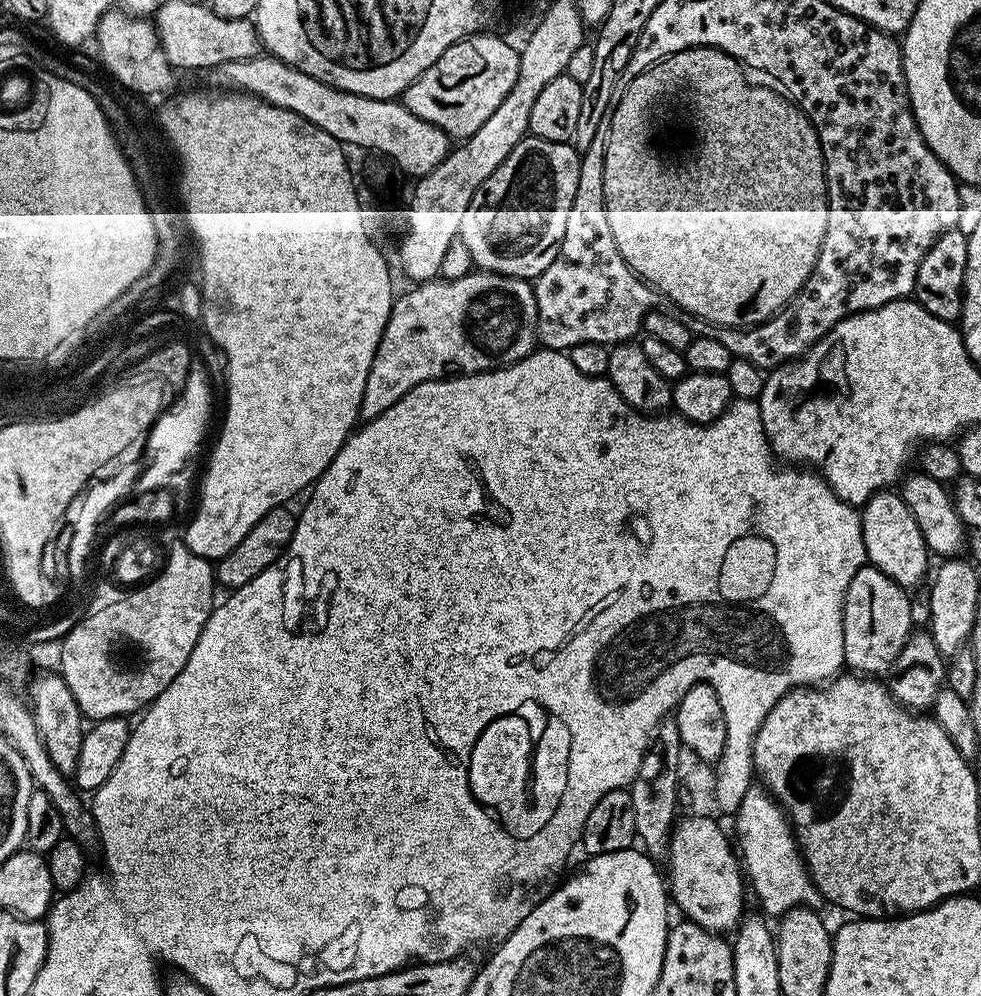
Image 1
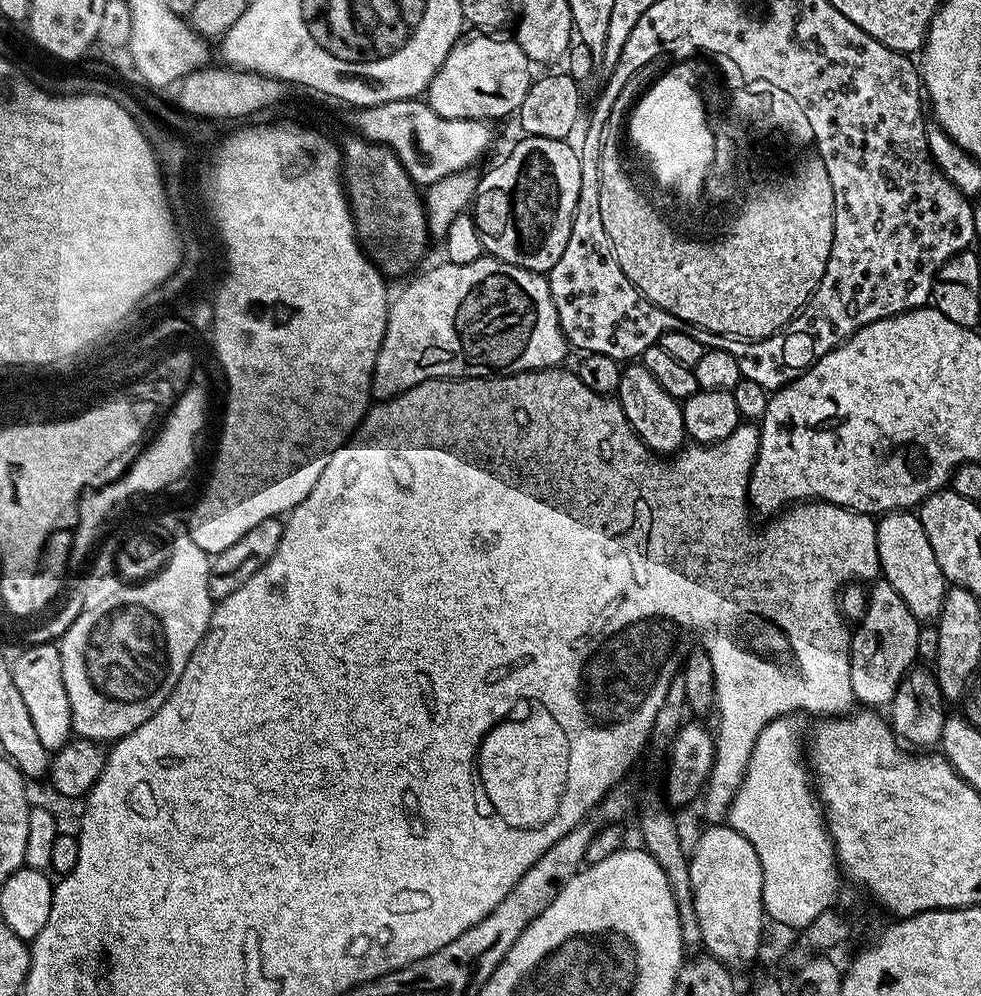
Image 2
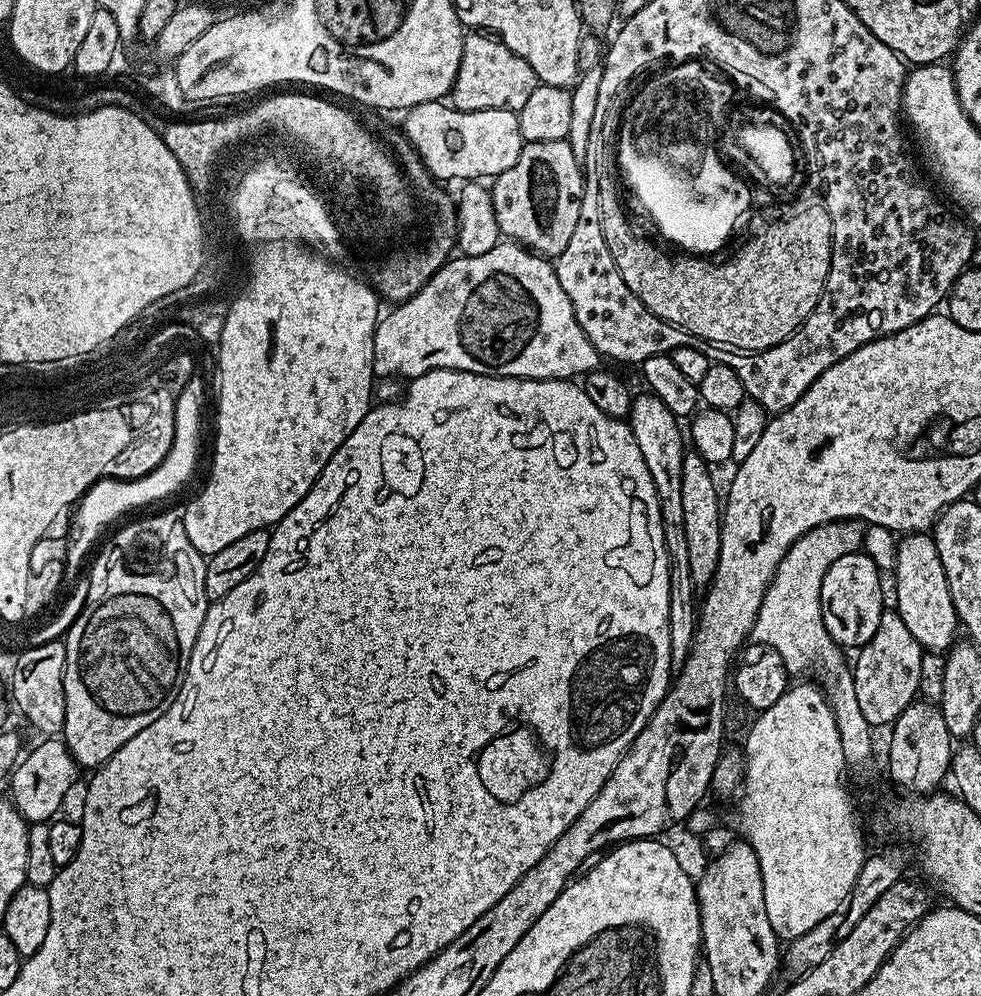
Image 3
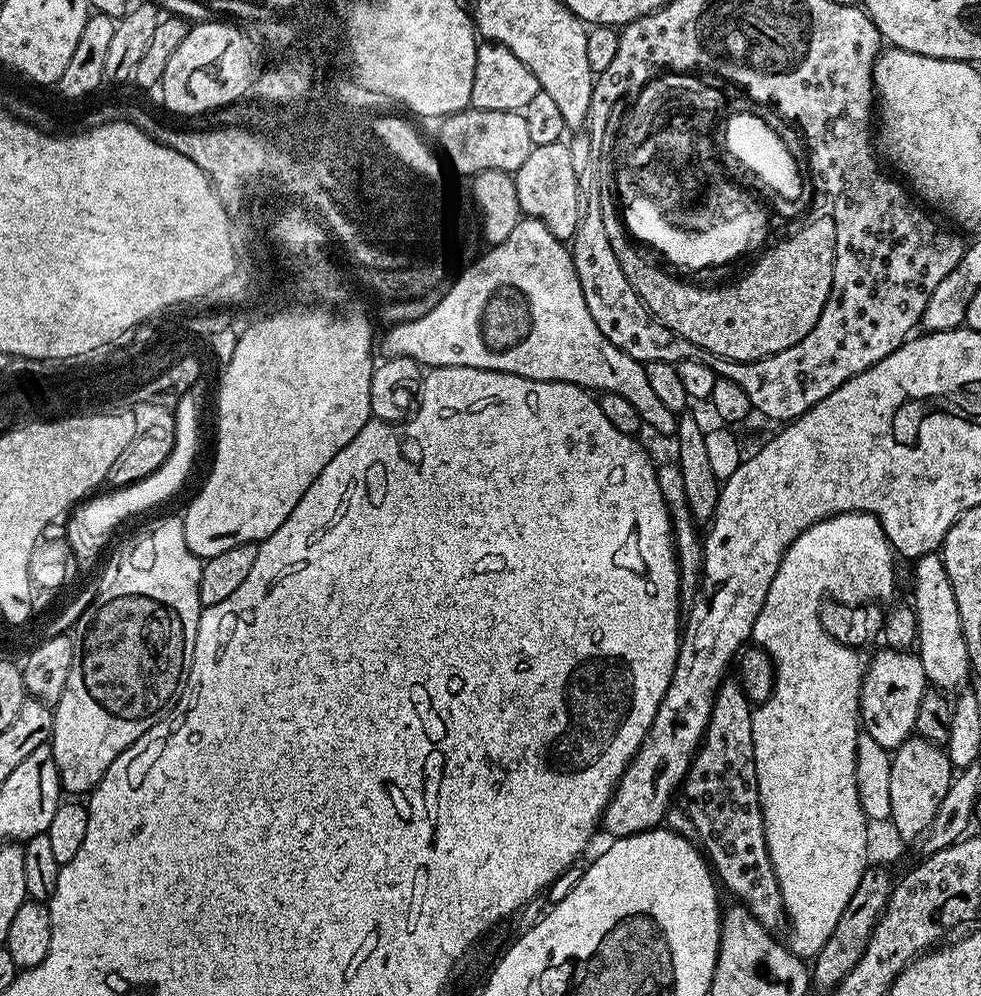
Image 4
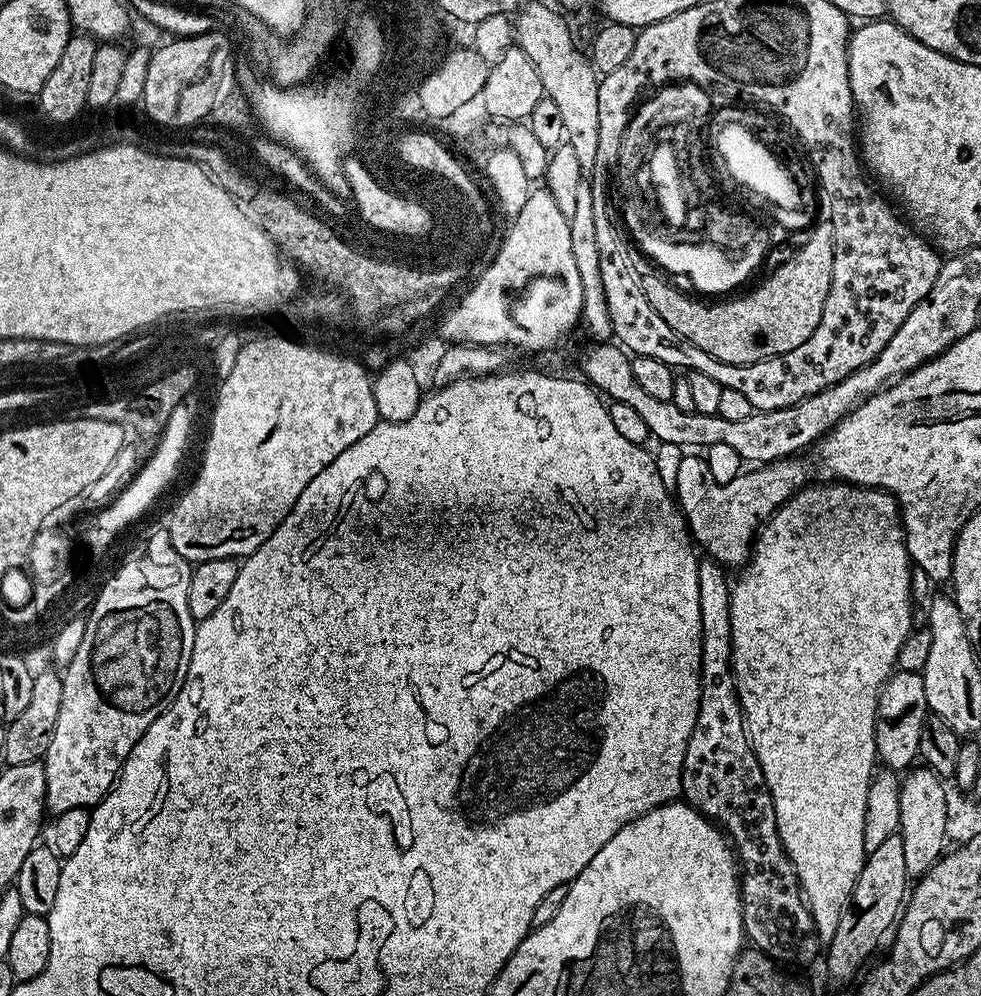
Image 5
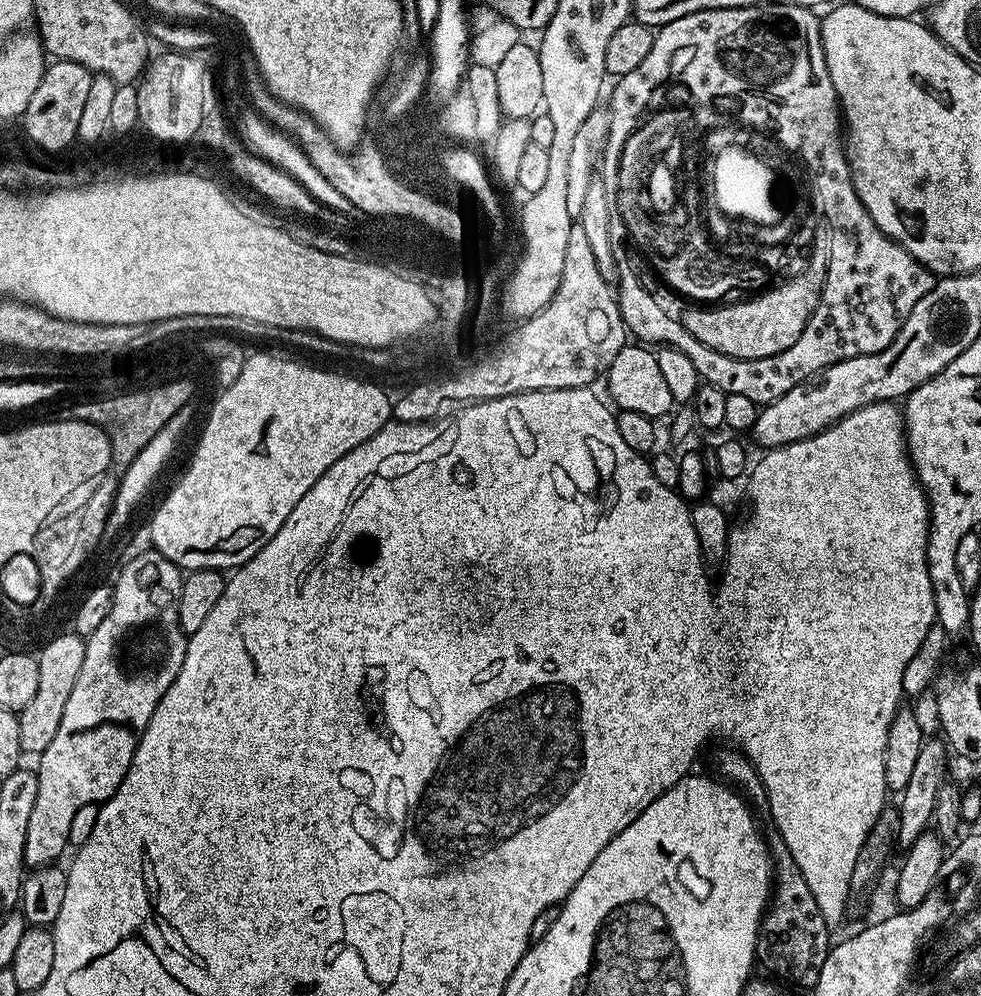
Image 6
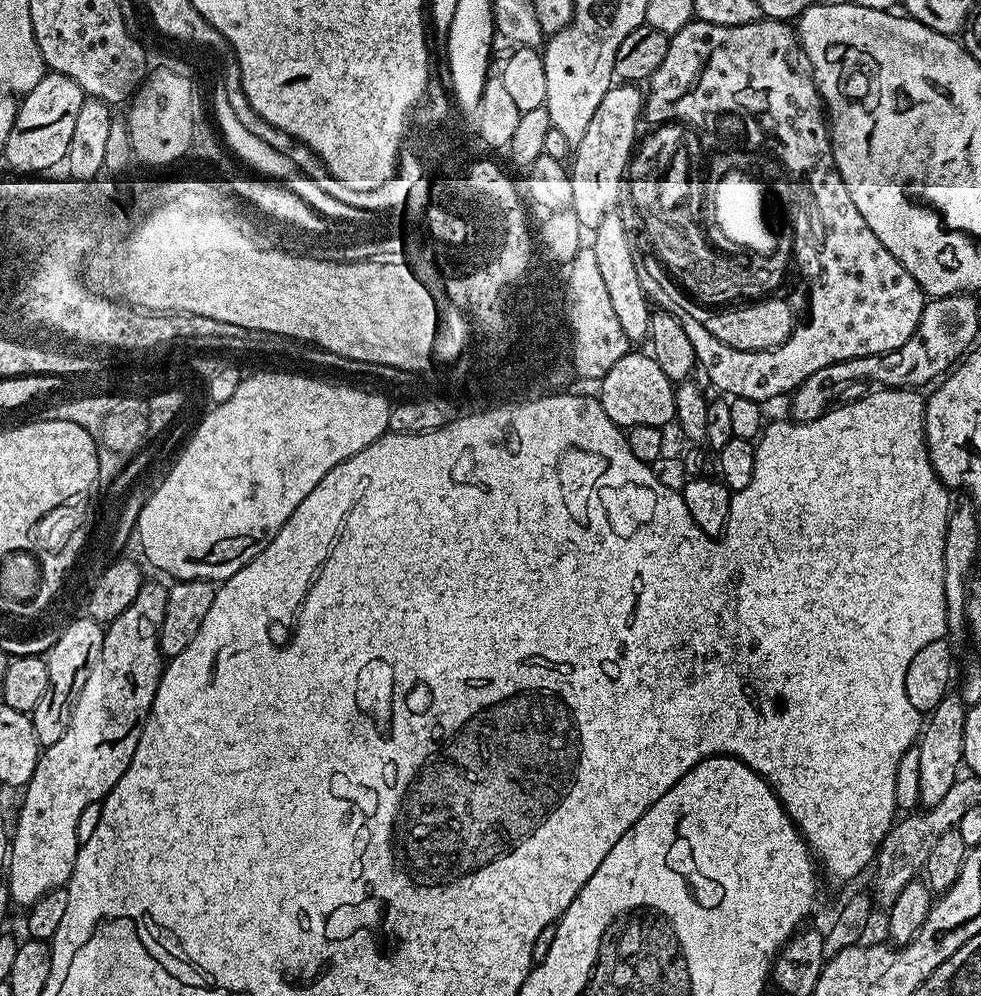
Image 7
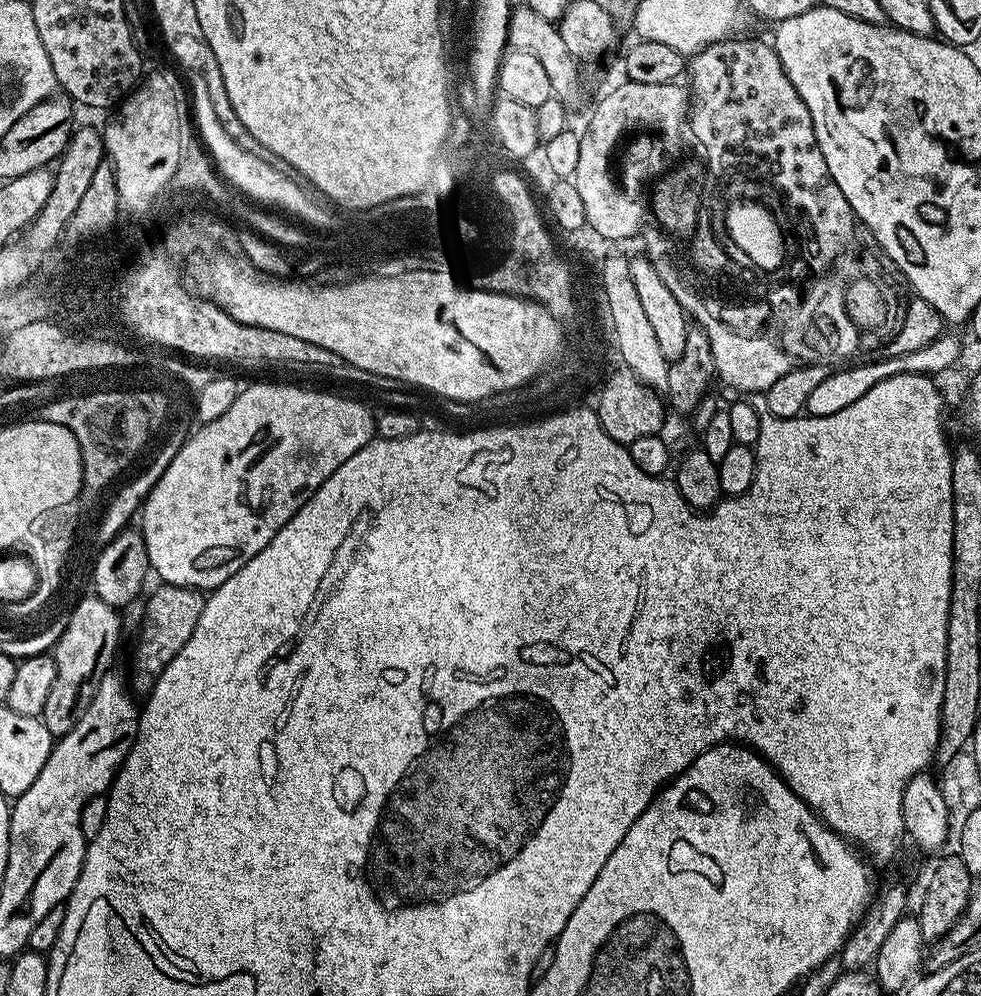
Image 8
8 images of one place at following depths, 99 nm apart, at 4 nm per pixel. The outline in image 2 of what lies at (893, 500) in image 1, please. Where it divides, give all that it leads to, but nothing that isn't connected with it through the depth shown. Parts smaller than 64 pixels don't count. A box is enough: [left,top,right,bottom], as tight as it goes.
[876,510,946,621]

